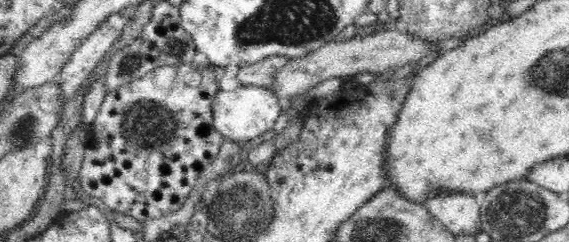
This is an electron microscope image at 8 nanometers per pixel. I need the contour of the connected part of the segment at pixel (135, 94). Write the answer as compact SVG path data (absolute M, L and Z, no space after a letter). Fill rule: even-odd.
M178 64L160 66L107 93L87 132L89 145L77 179L84 192L141 223L177 212L224 142L224 136L213 124L213 102L219 91L213 69Z

